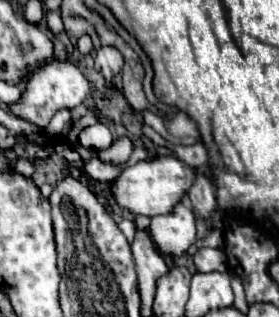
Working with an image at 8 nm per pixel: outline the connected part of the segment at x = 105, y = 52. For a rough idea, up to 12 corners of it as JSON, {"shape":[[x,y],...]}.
{"shape":[[114,46],[96,50],[96,70],[110,82],[124,56]]}

